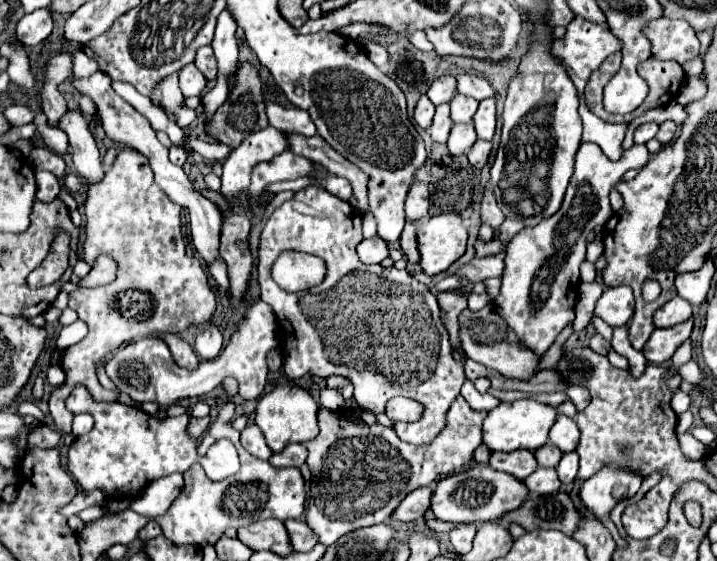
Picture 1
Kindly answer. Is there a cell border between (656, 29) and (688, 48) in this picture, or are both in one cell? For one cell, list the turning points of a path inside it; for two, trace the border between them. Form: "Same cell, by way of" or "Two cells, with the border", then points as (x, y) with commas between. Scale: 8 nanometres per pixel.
Same cell, by way of (681, 47)

